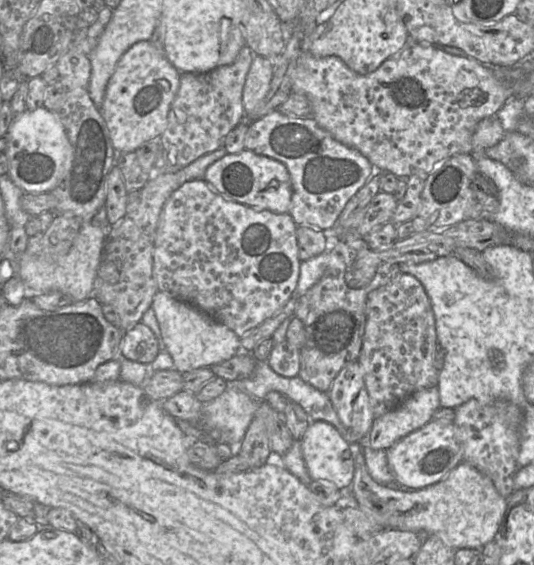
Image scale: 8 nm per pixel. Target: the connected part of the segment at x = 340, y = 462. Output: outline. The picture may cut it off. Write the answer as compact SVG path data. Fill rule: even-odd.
M310 420L300 443L302 456L312 480L328 480L338 489L351 486L354 475L354 458L349 443L333 425L322 420Z

